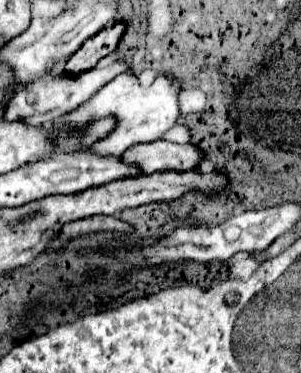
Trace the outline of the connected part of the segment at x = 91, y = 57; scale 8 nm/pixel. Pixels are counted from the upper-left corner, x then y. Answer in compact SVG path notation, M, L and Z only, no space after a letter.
M117 22L115 26L111 28L103 28L97 36L89 38L65 64L65 74L79 74L83 70L89 70L93 68L101 58L105 58L107 54L111 54L121 36L125 32L125 24L123 22Z

